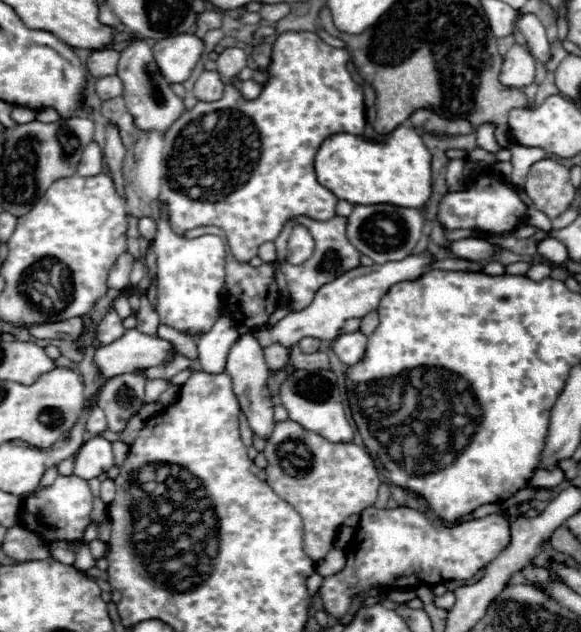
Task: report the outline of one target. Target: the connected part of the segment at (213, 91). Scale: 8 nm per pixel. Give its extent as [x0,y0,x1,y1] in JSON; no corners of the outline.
[193,71,225,101]

